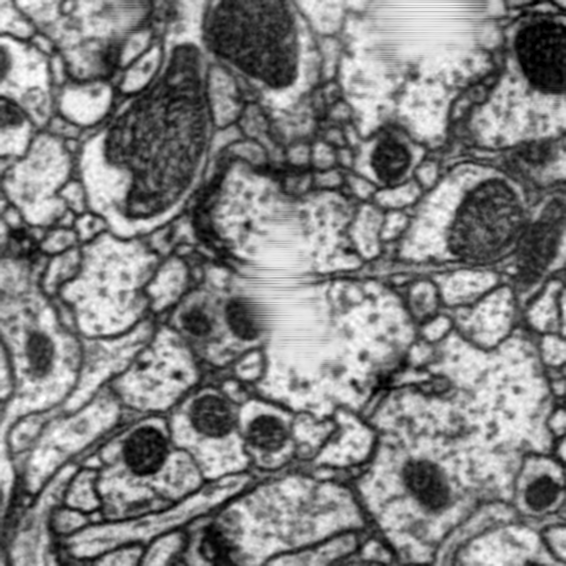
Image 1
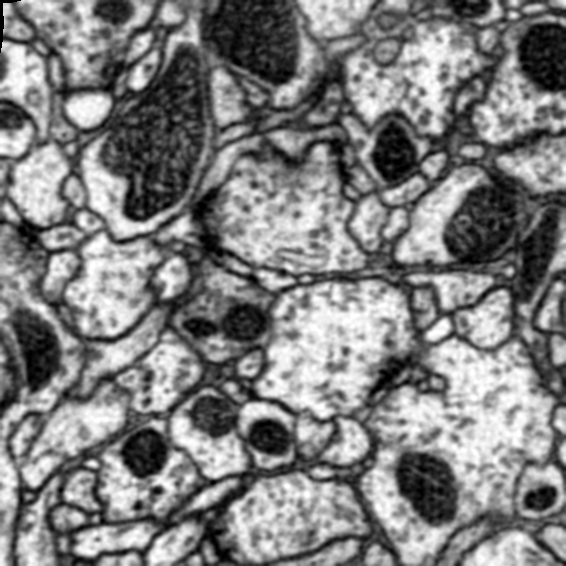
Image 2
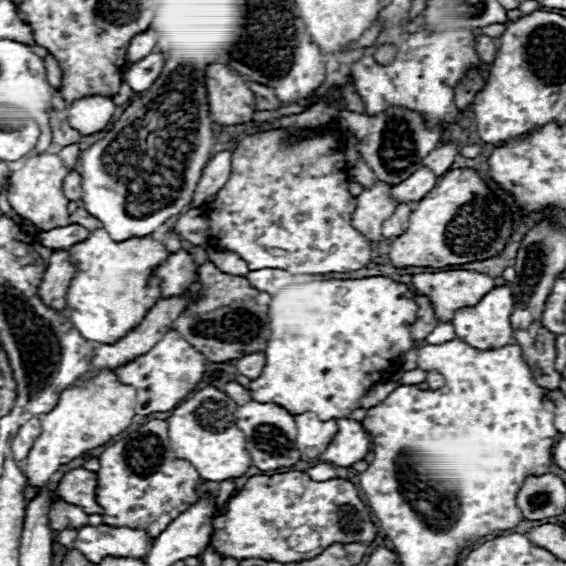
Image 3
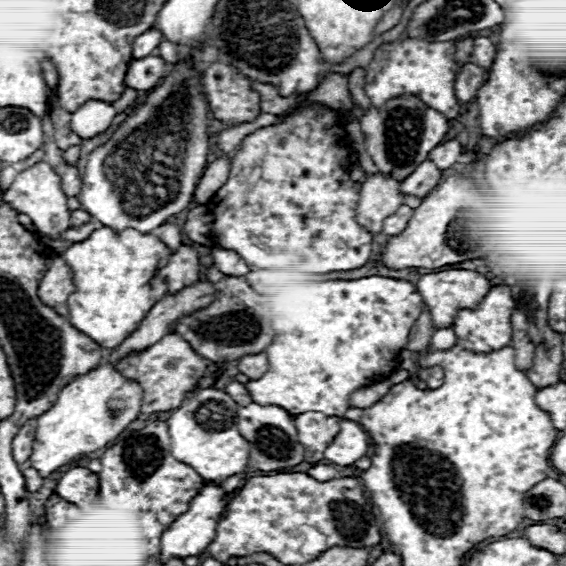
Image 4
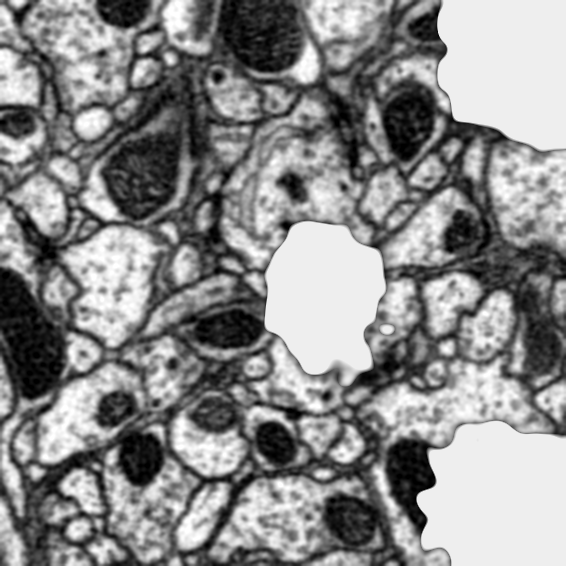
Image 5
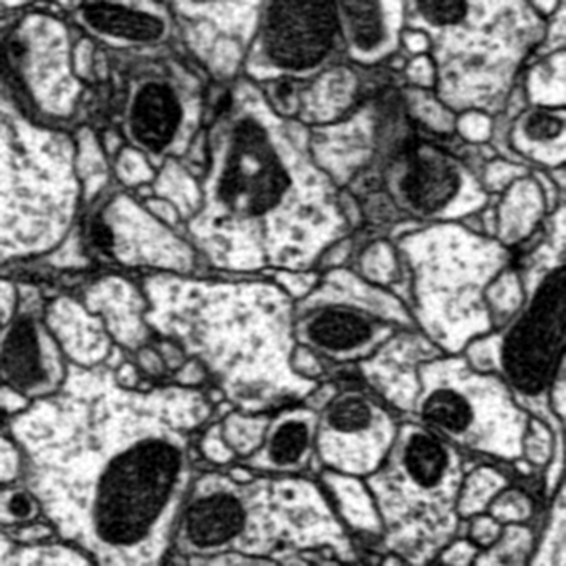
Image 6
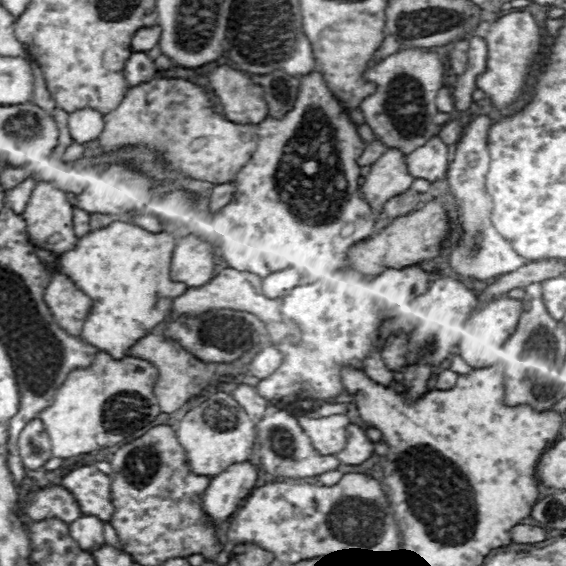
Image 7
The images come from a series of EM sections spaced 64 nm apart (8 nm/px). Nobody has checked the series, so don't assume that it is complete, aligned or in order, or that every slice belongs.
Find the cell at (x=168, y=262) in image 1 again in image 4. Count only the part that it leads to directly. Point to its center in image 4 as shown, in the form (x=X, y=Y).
(x=183, y=270)

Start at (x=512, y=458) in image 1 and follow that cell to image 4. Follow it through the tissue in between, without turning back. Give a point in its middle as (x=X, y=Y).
(x=450, y=467)

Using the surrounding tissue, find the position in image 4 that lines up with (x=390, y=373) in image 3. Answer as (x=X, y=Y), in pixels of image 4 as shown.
(x=390, y=373)

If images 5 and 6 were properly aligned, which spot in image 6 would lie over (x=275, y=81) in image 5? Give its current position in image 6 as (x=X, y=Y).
(x=290, y=81)

